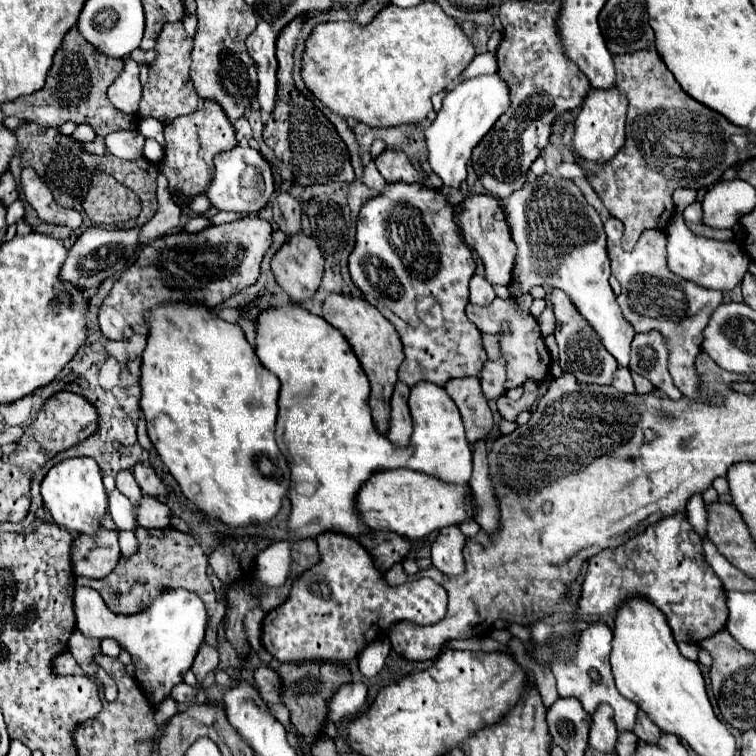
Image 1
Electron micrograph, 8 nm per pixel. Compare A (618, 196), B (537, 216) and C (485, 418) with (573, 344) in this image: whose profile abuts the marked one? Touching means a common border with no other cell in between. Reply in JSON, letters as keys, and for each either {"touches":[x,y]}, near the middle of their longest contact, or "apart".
{"A":"apart","B":{"touches":[588,323]},"C":"apart"}

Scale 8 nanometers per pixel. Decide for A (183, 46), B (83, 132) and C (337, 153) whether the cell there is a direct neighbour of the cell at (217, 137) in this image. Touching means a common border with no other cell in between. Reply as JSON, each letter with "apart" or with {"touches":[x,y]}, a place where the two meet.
{"A":{"touches":[184,114]},"B":"apart","C":"apart"}

